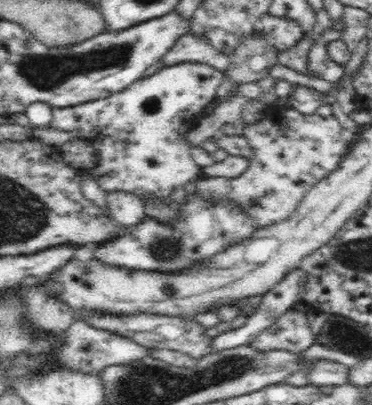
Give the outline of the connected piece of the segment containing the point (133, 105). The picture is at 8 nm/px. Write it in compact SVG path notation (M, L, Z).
M185 62L163 67L152 76L137 79L127 89L113 93L103 99L95 99L87 103L80 103L73 107L53 107L52 120L49 125L63 131L80 131L79 137L97 151L97 166L85 174L93 177L101 189L109 191L124 191L132 193L142 200L145 197L154 197L167 201L171 193L177 187L187 185L189 181L197 180L199 166L191 159L191 149L187 147L183 135L189 128L189 119L200 117L204 108L217 97L217 89L225 82L225 75L222 71L210 65Z

